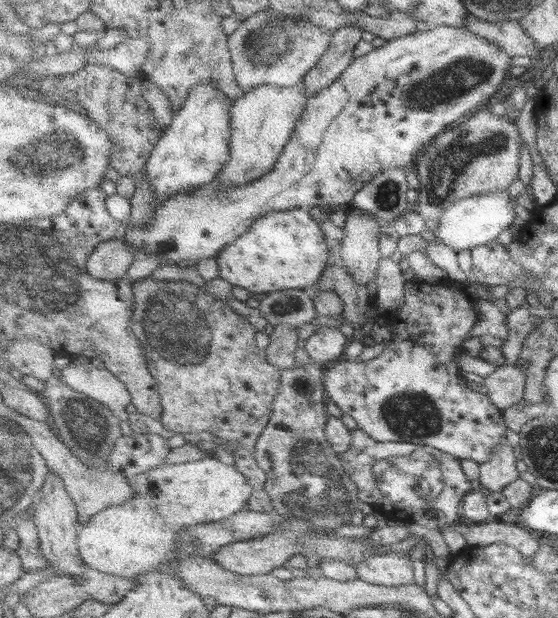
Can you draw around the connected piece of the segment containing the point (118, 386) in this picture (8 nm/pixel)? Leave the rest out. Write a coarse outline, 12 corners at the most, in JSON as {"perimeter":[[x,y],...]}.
{"perimeter":[[75,359],[65,384],[114,411],[133,436],[126,383],[107,368]]}

